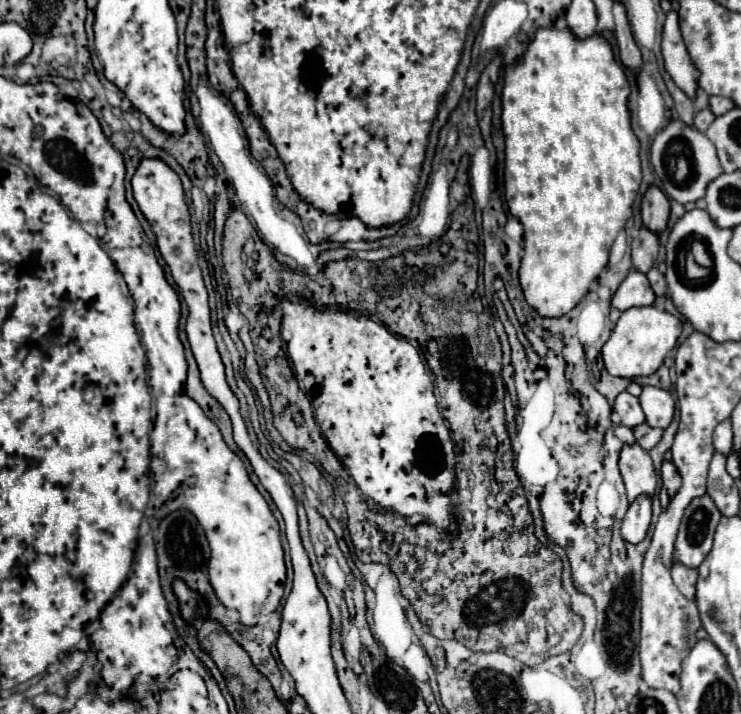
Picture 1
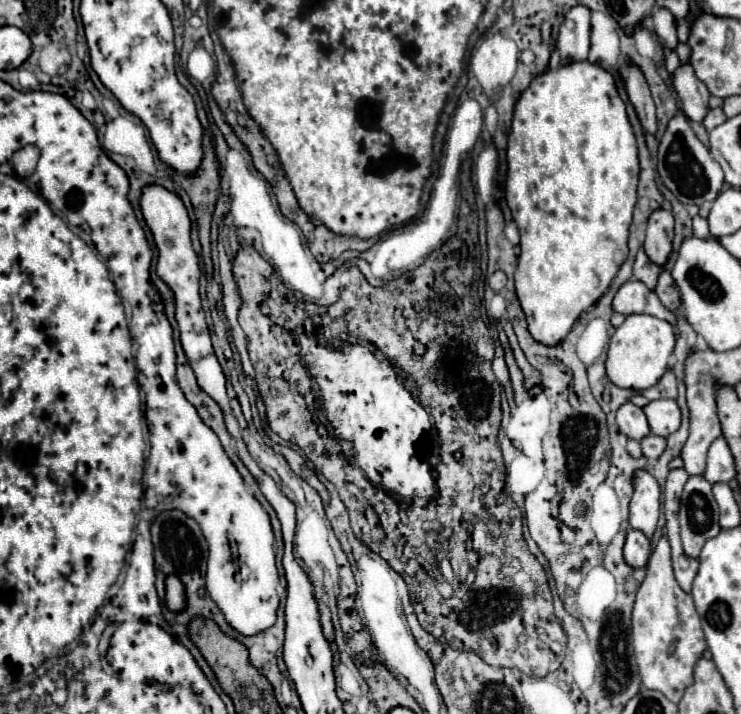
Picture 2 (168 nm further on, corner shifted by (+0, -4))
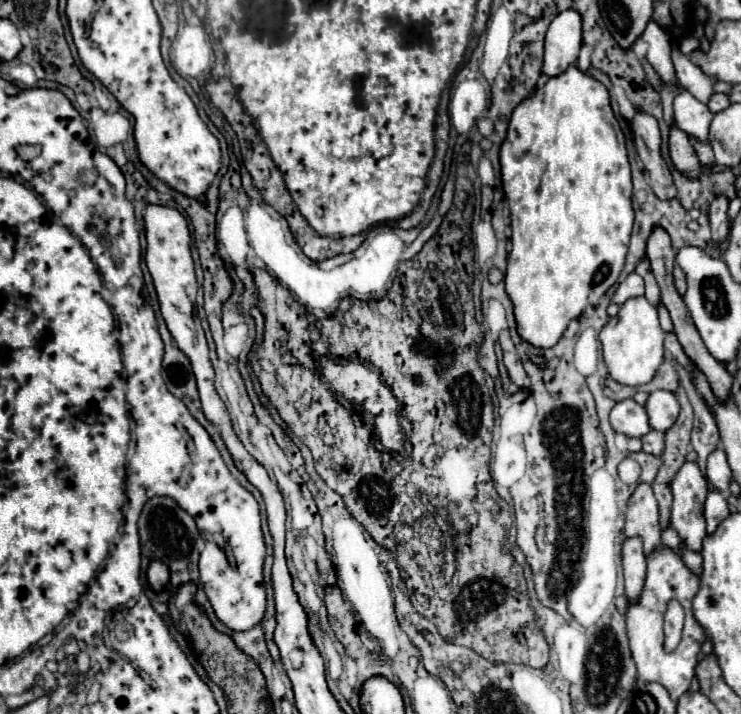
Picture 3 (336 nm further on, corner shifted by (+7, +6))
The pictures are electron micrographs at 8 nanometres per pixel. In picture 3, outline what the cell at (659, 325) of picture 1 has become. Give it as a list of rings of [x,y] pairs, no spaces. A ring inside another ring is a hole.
[[[644,296],[630,298],[626,304],[620,306],[618,322],[616,324],[614,320],[608,322],[600,332],[608,374],[616,382],[626,386],[638,386],[650,382],[664,358],[664,336],[666,332],[660,328],[656,308]]]

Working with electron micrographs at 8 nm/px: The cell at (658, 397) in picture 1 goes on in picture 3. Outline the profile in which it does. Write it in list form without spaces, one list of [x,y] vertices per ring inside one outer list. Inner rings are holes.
[[[668,390],[652,392],[648,396],[648,402],[646,402],[646,412],[648,412],[648,418],[650,418],[650,426],[654,430],[666,432],[676,422],[678,412],[680,412],[676,394],[668,392]]]

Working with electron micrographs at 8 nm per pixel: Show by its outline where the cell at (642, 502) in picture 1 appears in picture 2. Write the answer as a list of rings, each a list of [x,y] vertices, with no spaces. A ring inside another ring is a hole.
[[[629,530],[623,554],[625,554],[625,562],[631,568],[645,568],[651,556],[651,542],[639,530]]]

